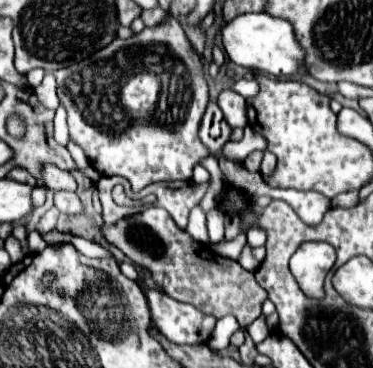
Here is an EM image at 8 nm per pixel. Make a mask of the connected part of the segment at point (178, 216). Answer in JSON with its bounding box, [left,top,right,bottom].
[138,181,210,229]

